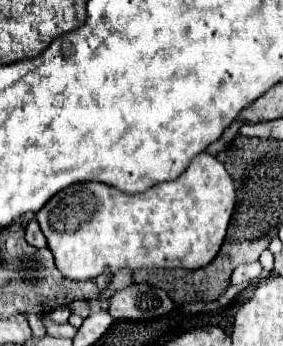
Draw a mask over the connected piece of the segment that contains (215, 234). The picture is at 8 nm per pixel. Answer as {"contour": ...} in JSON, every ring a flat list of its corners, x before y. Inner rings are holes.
{"contour":[[199,153,181,177,169,183,159,183,139,195,119,193,119,189,111,185,99,185,97,181,69,185,69,189,63,189,63,193,55,193,55,197,51,197,47,205,43,205,43,209,37,213,37,221,55,261,73,261,71,267,75,271,101,271,103,263,99,261,109,261,111,273,119,269,199,269,215,259,225,239,233,207,235,185,229,173,225,171,223,163,219,163,209,153],[149,235,155,237,157,245,151,247,151,243,147,243]]}

